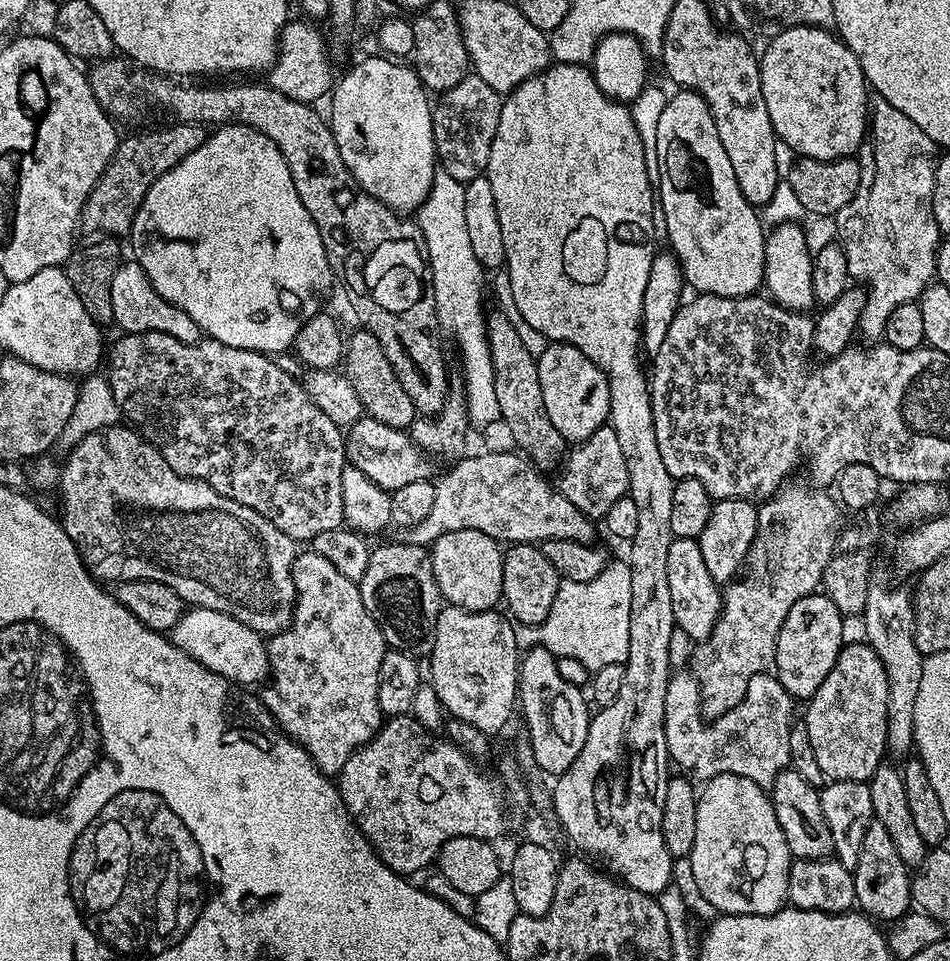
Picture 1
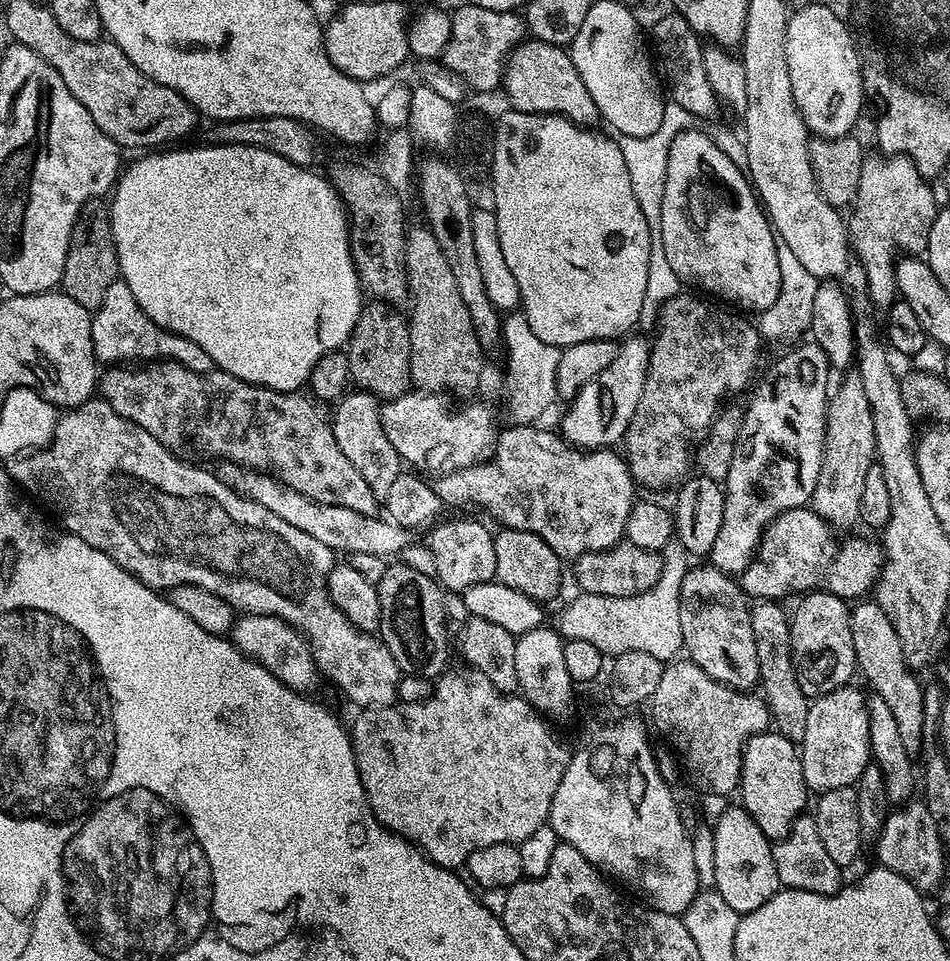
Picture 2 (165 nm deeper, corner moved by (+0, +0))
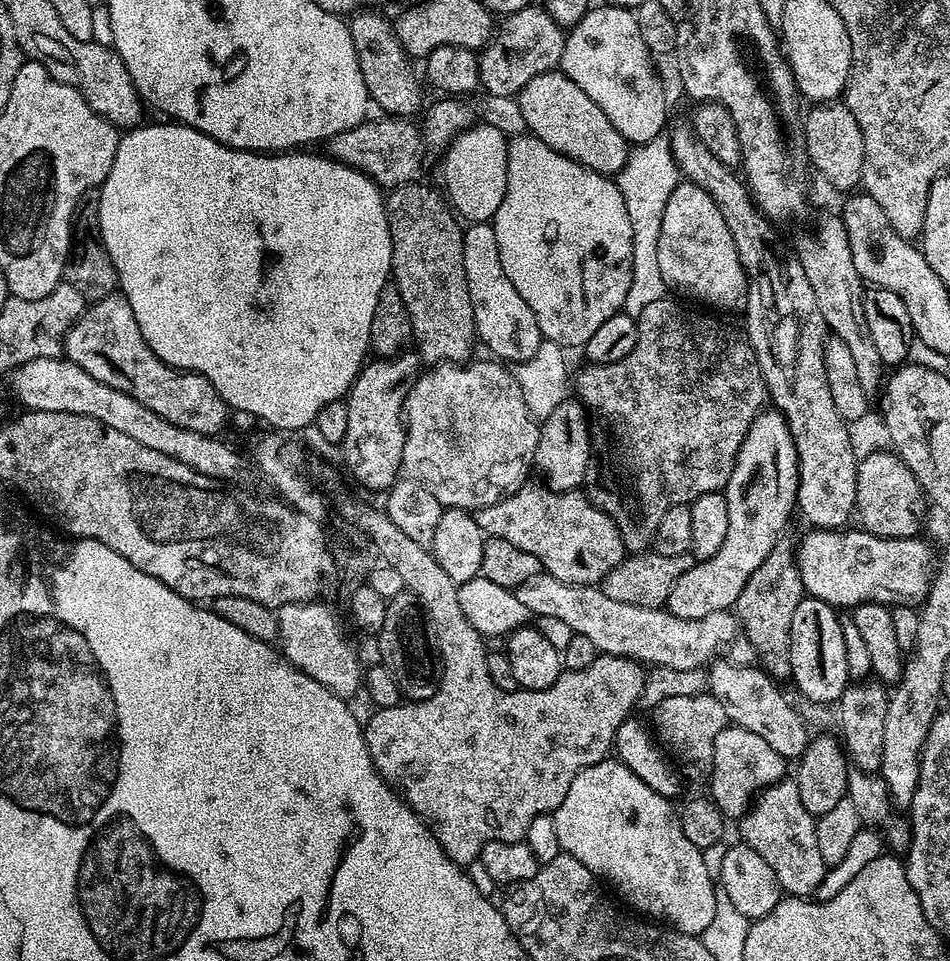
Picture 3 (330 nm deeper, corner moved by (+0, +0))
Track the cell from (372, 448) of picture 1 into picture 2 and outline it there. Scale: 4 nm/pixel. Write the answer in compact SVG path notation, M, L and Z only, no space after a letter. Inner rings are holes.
M533 425L508 426L505 432L503 429L497 435L496 446L489 459L474 466L466 466L462 470L454 470L450 474L442 474L435 477L431 481L431 485L434 494L438 494L441 505L448 506L448 504L453 504L456 508L485 508L497 520L497 525L526 530L530 534L538 534L538 538L542 538L542 542L546 542L546 546L550 546L550 550L554 550L554 554L558 554L561 561L564 562L575 562L582 554L601 552L607 548L613 548L615 544L621 543L625 539L624 531L626 530L627 515L630 514L634 503L634 496L632 496L634 481L628 473L628 466L623 455L616 450L581 450L574 448L563 436L555 431L552 431L553 433L547 432L546 429L540 427Z

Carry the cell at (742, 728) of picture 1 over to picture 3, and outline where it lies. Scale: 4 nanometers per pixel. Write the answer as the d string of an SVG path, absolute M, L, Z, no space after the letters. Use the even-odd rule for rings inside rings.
M711 694L666 698L666 702L658 702L658 706L651 709L650 716L659 743L666 748L668 744L667 751L678 761L679 771L687 779L689 776L692 780L707 781L714 762L714 738L718 738L718 734L730 724L723 702Z

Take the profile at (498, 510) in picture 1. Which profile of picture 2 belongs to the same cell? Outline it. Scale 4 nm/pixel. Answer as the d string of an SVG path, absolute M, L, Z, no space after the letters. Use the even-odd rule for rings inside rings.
M228 460L219 461L214 471L217 478L230 490L234 490L240 496L245 496L250 502L258 502L258 506L266 506L270 514L278 514L282 522L290 522L290 526L310 534L310 538L318 538L318 542L322 542L322 546L331 548L333 553L357 552L358 554L378 554L385 558L396 558L399 557L396 555L412 540L413 533L409 529L398 526L393 520L381 518L379 515L358 514L356 510L346 510L346 506L341 504L314 502L266 472L243 468L241 464L232 464Z

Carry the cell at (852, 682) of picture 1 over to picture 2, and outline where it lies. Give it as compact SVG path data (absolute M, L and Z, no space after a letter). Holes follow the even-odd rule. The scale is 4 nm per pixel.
M852 687L836 688L815 697L808 705L806 734L798 741L798 751L809 793L853 787L872 760L868 701L865 693Z

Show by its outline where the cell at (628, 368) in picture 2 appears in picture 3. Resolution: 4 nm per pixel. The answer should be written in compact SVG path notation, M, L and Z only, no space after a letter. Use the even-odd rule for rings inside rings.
M567 398L556 406L554 412L542 420L540 424L540 437L536 447L536 458L534 461L535 471L540 471L539 479L547 487L553 488L555 492L570 492L581 487L580 483L590 476L590 461L592 460L592 434L590 431L590 420L586 415L586 409L579 400Z

